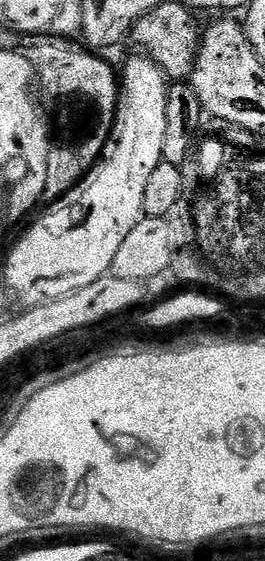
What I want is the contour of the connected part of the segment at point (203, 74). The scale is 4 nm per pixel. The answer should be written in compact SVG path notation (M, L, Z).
M224 16L201 35L200 49L197 51L196 63L189 77L189 85L195 99L204 106L214 118L229 122L232 128L245 130L245 111L248 110L248 70L244 69L244 46L240 42L248 37L243 25L235 22L235 17Z

